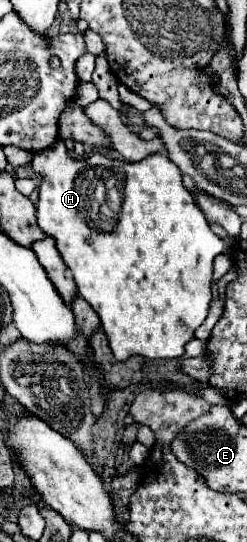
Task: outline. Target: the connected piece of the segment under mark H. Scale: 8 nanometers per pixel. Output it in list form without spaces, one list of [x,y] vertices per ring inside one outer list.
[[[58,137],[54,147],[42,149],[34,153],[32,157],[32,171],[40,179],[40,199],[38,199],[38,227],[56,239],[58,251],[64,259],[64,263],[74,273],[74,281],[78,285],[78,293],[90,301],[92,309],[100,315],[102,327],[106,329],[106,335],[110,337],[110,349],[114,351],[116,359],[126,359],[128,355],[142,355],[146,359],[174,359],[184,353],[184,345],[194,337],[196,327],[206,319],[208,315],[208,303],[212,299],[212,261],[218,253],[224,253],[224,249],[230,245],[230,239],[220,239],[216,233],[210,231],[210,225],[204,217],[204,213],[198,209],[192,193],[182,185],[182,173],[180,169],[164,155],[148,155],[146,159],[138,163],[124,163],[118,159],[112,159],[104,153],[92,151],[84,155],[82,159],[70,157],[64,141]]]

